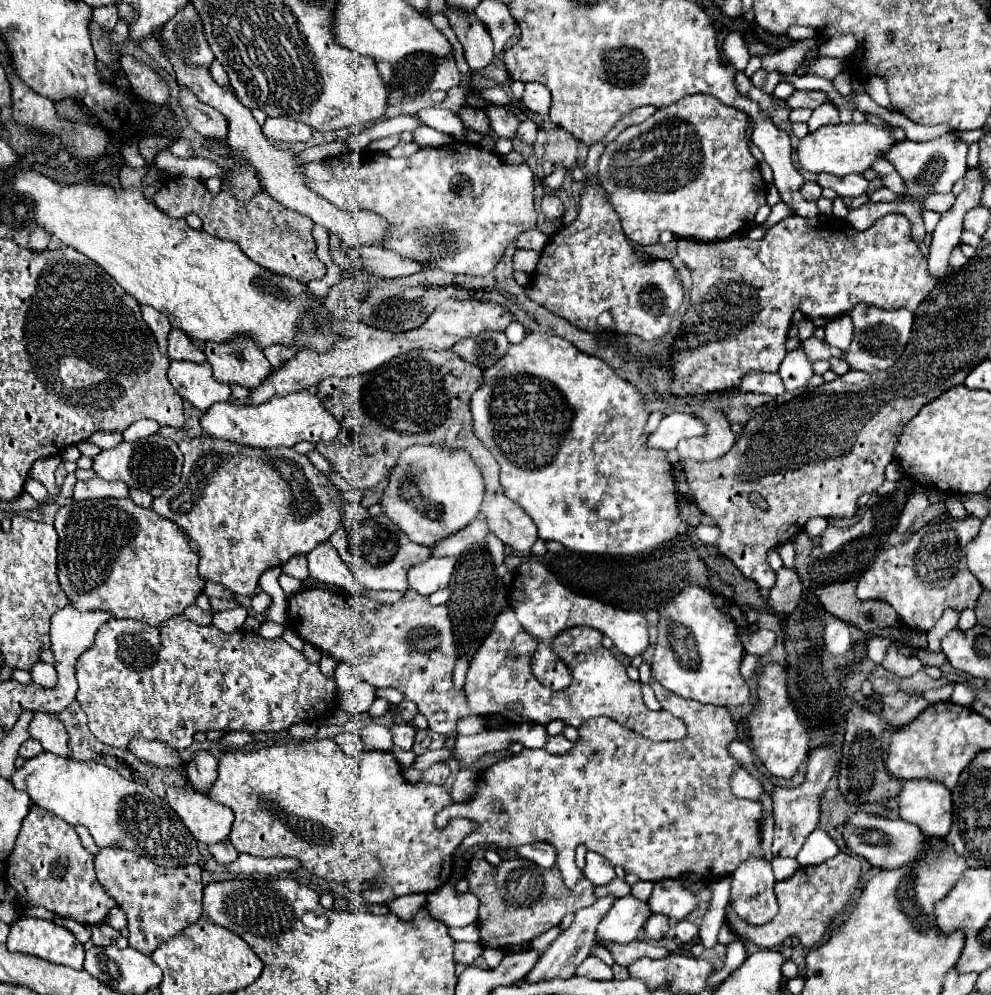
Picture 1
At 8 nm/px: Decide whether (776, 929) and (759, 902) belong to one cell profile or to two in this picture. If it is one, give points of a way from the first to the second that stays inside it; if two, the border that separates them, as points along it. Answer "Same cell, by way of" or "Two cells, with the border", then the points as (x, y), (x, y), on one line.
Two cells, with the border (729, 905), (732, 905), (736, 913), (744, 921), (752, 925), (768, 923), (777, 915), (777, 899), (773, 892), (774, 883), (777, 883), (777, 881)

